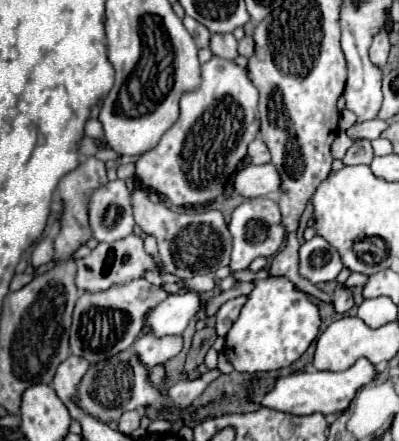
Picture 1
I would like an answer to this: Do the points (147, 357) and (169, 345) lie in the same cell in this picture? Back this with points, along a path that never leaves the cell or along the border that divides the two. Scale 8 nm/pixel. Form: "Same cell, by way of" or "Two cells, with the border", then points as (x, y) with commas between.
Same cell, by way of (158, 351)

